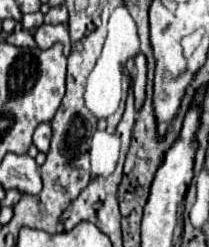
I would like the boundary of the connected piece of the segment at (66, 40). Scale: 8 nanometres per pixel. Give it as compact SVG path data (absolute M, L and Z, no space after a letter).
M40 25L34 33L34 39L40 49L48 49L54 43L64 45L64 55L70 53L70 37L68 37L68 27L62 25Z

